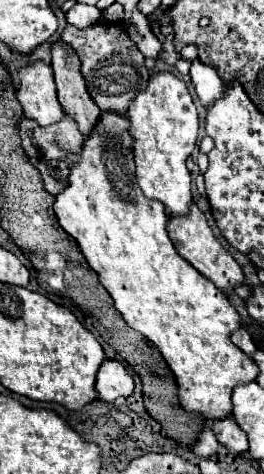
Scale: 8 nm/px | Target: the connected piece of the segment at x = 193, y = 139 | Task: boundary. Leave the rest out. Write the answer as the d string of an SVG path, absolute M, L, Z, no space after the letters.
M155 73L145 91L129 103L129 133L133 137L133 159L137 183L145 197L157 199L171 215L185 215L191 207L191 173L185 167L187 157L197 143L197 109L183 79L173 73Z

